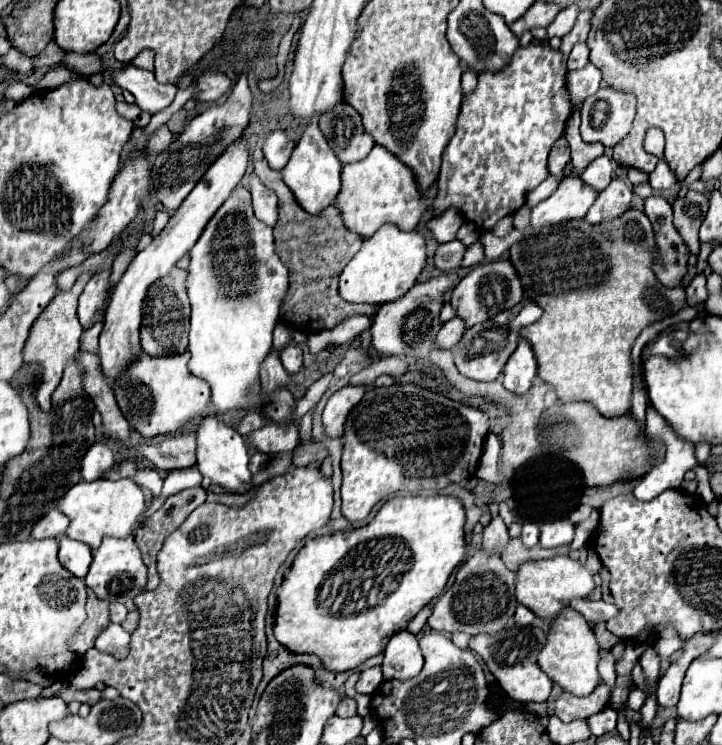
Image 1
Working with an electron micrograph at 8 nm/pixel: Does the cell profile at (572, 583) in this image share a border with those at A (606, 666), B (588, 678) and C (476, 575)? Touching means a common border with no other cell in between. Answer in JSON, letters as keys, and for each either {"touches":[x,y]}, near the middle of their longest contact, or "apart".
{"A":"apart","B":{"touches":[560,612]},"C":{"touches":[515,588]}}

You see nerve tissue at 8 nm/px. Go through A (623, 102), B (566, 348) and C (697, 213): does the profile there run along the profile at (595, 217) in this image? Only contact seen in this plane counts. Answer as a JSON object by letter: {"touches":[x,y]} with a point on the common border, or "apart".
{"A":"apart","B":{"touches":[605,221]},"C":"apart"}

